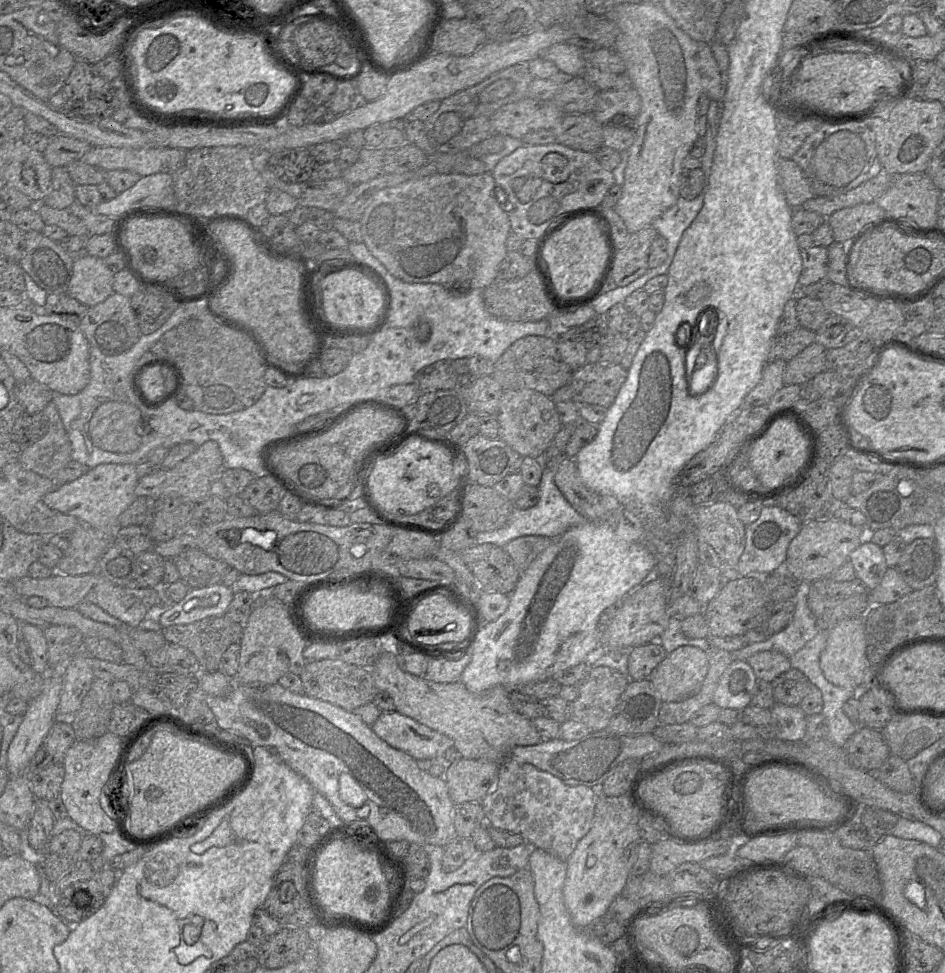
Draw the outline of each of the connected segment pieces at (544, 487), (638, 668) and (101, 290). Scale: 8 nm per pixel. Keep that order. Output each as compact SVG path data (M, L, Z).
M544 466L543 474L539 485L539 501L533 507L519 509L514 507L507 523L500 529L486 532L478 532L477 544L495 544L504 547L515 538L528 535L543 536L555 539L571 527L583 523L585 520L566 500L554 481L554 466Z
M656 641L636 646L628 651L628 672L630 680L649 677L652 670L667 656L662 645Z
M74 256L73 273L66 293L87 307L105 301L114 293L114 274L103 258Z

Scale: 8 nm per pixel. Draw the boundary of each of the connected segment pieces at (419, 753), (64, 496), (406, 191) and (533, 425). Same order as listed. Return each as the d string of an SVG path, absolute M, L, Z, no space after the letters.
M397 711L382 713L371 727L382 740L416 761L435 759L450 765L462 758L451 738Z
M99 464L79 478L59 484L43 497L43 502L53 510L76 517L82 524L107 529L115 526L119 515L137 498L138 481L135 464Z
M491 172L475 175L460 173L434 174L424 178L412 179L399 185L377 191L368 202L362 218L360 219L363 243L368 250L385 266L394 277L407 283L437 283L448 288L459 289L461 294L466 294L471 289L484 289L497 279L501 262L508 253L506 240L511 232L511 225L507 212L504 209L506 192L497 188Z
M531 389L504 390L497 411L499 438L523 457L541 459L562 422L551 396Z

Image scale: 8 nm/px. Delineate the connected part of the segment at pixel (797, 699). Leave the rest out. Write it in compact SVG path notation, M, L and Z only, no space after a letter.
M791 668L772 682L775 701L784 705L800 705L810 689L810 681L800 670Z

